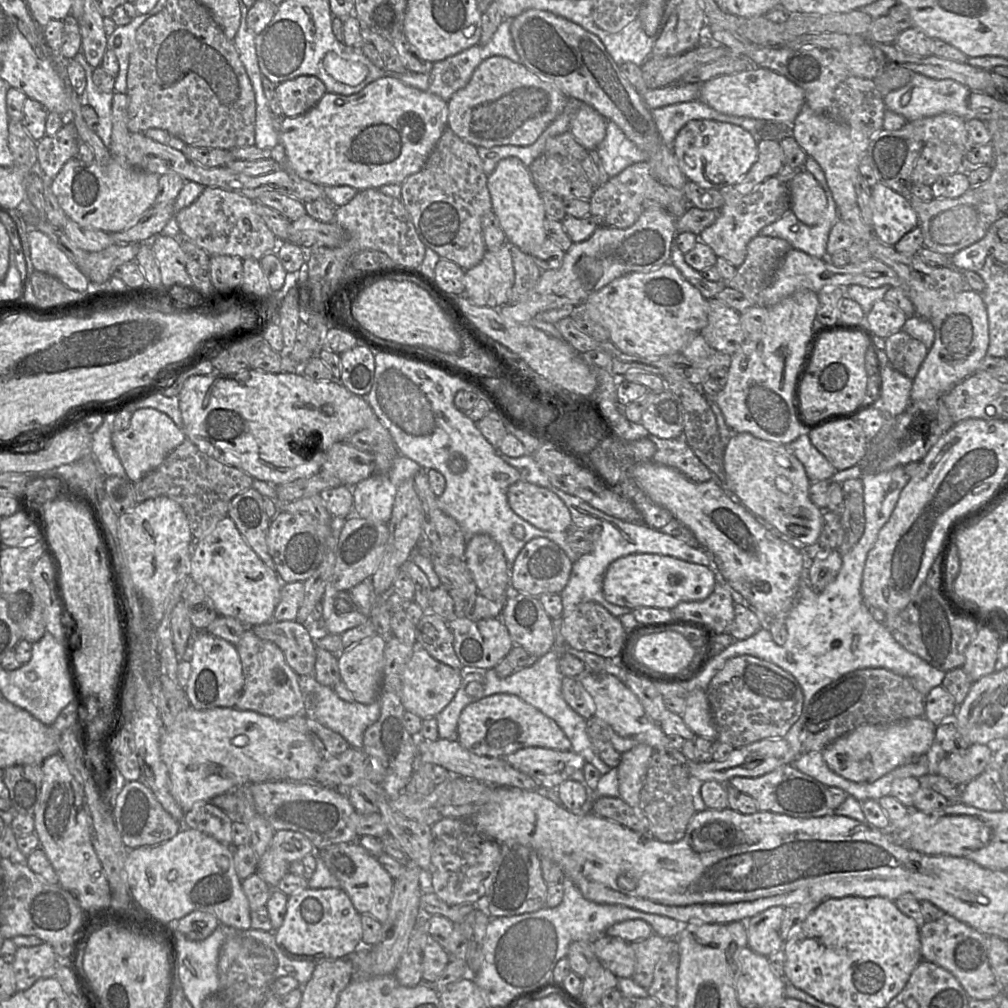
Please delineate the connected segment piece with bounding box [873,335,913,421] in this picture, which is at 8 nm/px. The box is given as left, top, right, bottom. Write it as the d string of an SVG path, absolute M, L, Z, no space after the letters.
M873 336L879 361L882 365L882 393L876 408L885 415L885 421L892 416L898 416L910 405L910 392L913 379L891 367L886 352L885 339Z

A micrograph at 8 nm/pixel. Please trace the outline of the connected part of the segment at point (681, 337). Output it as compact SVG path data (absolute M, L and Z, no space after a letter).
M671 263L647 272L622 275L585 300L590 315L609 331L611 341L622 353L657 357L682 352L686 343L707 324L707 299Z

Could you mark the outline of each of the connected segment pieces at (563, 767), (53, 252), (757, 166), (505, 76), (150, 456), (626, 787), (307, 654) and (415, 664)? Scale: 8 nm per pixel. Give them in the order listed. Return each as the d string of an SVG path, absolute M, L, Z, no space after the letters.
M526 747L498 758L504 758L514 769L546 788L557 787L569 780L575 771L585 765L585 759L571 750L558 751L543 747Z
M30 229L28 242L30 260L36 271L59 279L72 290L87 292L89 279L48 235L38 229Z
M764 138L758 141L758 158L748 172L734 185L740 195L749 194L757 185L777 175L786 164L778 139Z
M494 56L479 64L467 85L447 101L447 128L476 147L533 144L563 111L567 96L520 63Z
M154 408L136 410L128 427L121 432L112 434L114 450L125 469L127 479L133 483L160 466L185 439L186 435L183 429L175 424L168 415Z
M638 744L621 756L617 766L619 798L631 807L638 807L651 756L655 750Z
M272 620L266 624L252 627L254 634L262 640L267 640L275 643L283 652L285 660L288 665L299 676L312 676L314 672L315 660L316 660L316 635L312 636L309 630L296 621L275 621Z
M416 647L404 666L401 676L400 699L405 708L422 719L435 717L453 699L462 683L463 675L434 659L425 649Z

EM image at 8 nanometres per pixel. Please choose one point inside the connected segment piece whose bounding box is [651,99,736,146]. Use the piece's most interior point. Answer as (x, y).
(669, 119)

